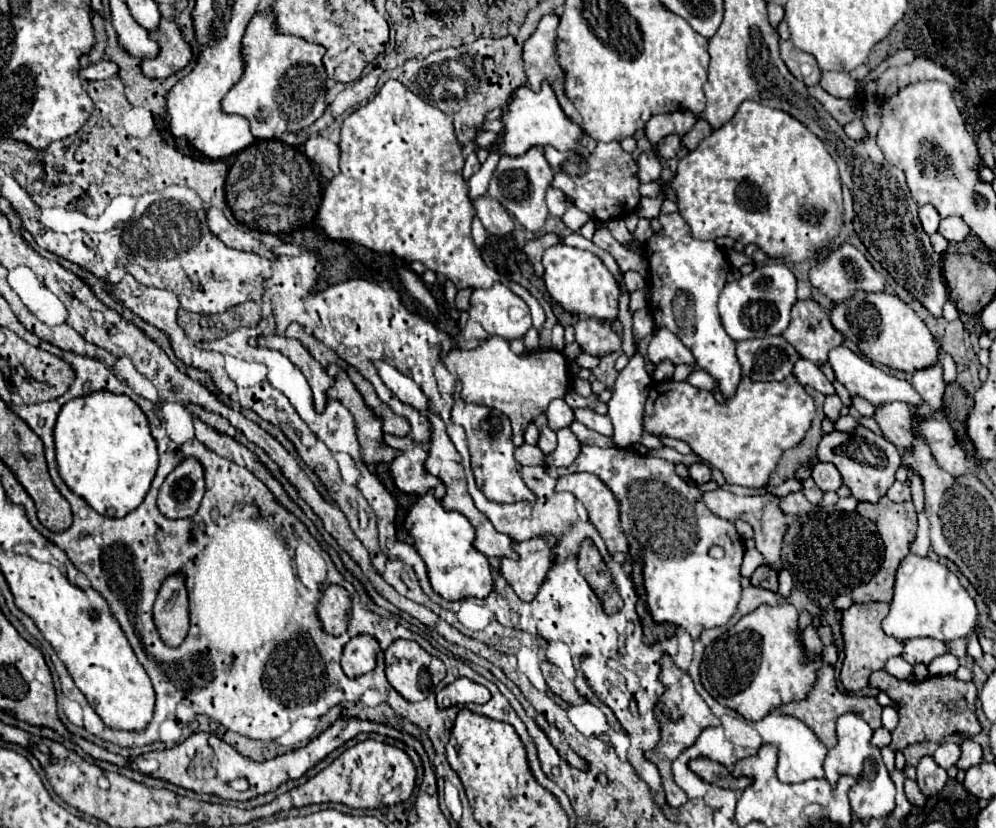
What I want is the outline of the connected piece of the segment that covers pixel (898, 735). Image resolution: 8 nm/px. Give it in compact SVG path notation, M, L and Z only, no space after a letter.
M874 672L870 678L870 686L880 688L892 700L900 702L904 708L900 714L900 724L892 732L892 750L904 750L910 744L918 742L942 742L950 734L976 736L980 734L980 722L976 718L976 686L974 682L960 682L954 676L936 676L924 682L906 682L890 676L888 672Z

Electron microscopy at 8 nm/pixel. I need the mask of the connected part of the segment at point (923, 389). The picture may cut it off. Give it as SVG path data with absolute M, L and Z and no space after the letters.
M936 362L930 368L916 370L912 376L912 386L916 392L924 398L924 404L918 408L912 408L918 418L934 416L938 410L942 410L942 396L944 396L944 380L942 380L942 364Z

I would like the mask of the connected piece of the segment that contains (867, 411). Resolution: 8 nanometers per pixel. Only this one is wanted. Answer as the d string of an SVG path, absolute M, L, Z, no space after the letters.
M854 396L852 398L852 406L862 414L862 416L866 416L866 418L874 418L874 412L876 412L876 408L870 404L870 402L866 402L864 398L860 398L860 396Z

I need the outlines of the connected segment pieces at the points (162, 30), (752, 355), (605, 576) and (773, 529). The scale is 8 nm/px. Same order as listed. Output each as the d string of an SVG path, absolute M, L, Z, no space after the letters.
M162 16L160 26L150 32L150 38L160 44L160 54L156 58L142 62L142 72L150 78L168 78L182 70L192 60L192 48L184 40L178 22Z
M782 336L736 342L736 356L740 360L742 374L760 382L784 380L792 374L798 360L796 350Z
M586 538L578 552L578 570L590 584L590 588L596 592L596 596L602 600L604 610L608 614L614 614L622 608L622 598L616 590L616 584L612 580L612 574L608 566L604 564L598 548L592 544L590 538Z
M712 490L712 492L704 492L704 502L706 506L720 518L724 518L734 522L735 520L744 520L754 528L756 534L756 548L764 554L766 564L776 566L776 562L780 560L780 552L782 552L782 542L784 542L784 534L788 530L788 516L780 510L780 498L774 494L762 494L762 496L736 496L728 490Z

